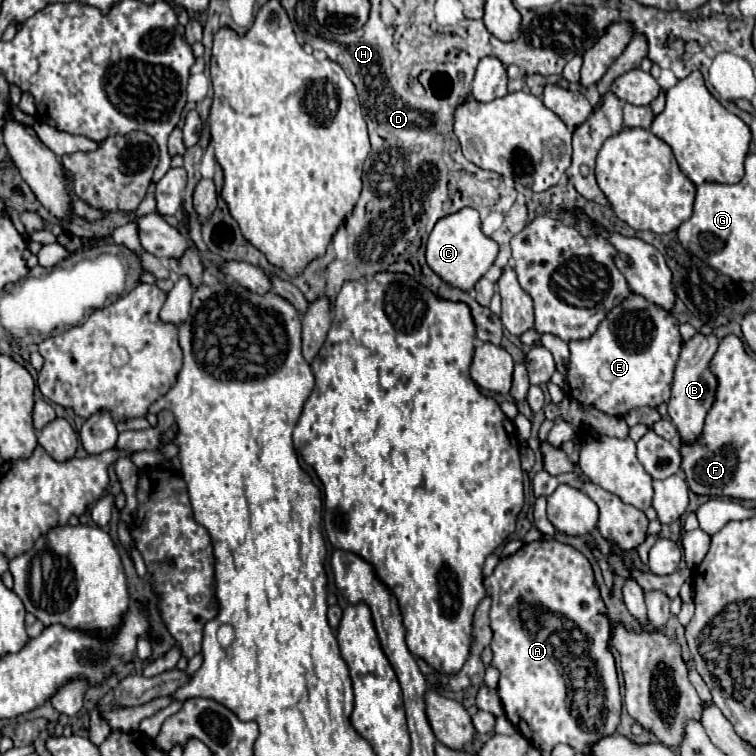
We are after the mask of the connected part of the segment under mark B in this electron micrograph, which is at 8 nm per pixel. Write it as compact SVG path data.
M696 334L692 340L684 342L684 346L682 346L680 360L678 360L676 372L674 372L672 396L668 400L668 414L674 422L674 426L678 428L678 436L680 436L682 446L694 444L702 438L704 420L716 402L718 380L710 372L710 362L716 354L716 348L718 348L718 338L716 336L702 336L702 334Z

